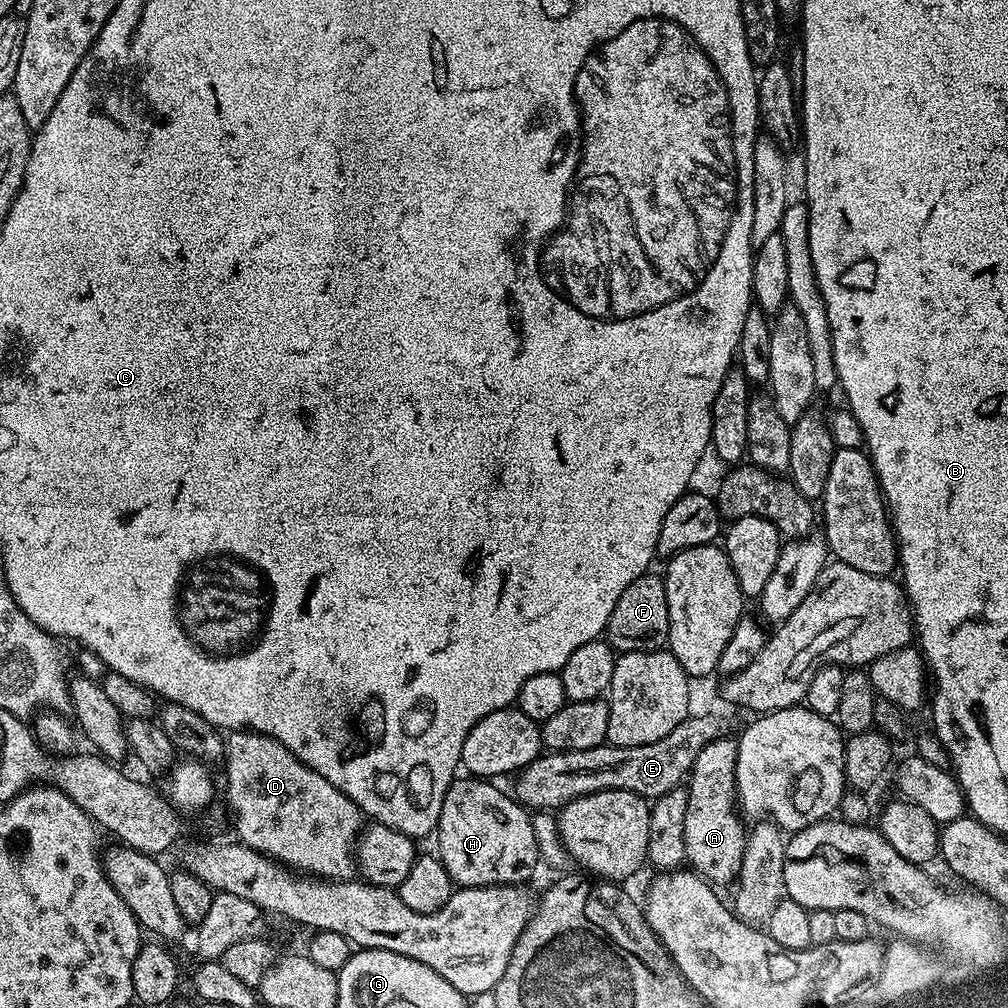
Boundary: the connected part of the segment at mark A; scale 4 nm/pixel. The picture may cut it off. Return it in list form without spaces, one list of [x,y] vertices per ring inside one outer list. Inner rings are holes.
[[[721,738],[707,744],[692,763],[692,771],[686,780],[687,863],[713,886],[731,885],[740,875],[746,839],[746,824],[736,803],[738,746],[735,739],[728,739]]]

